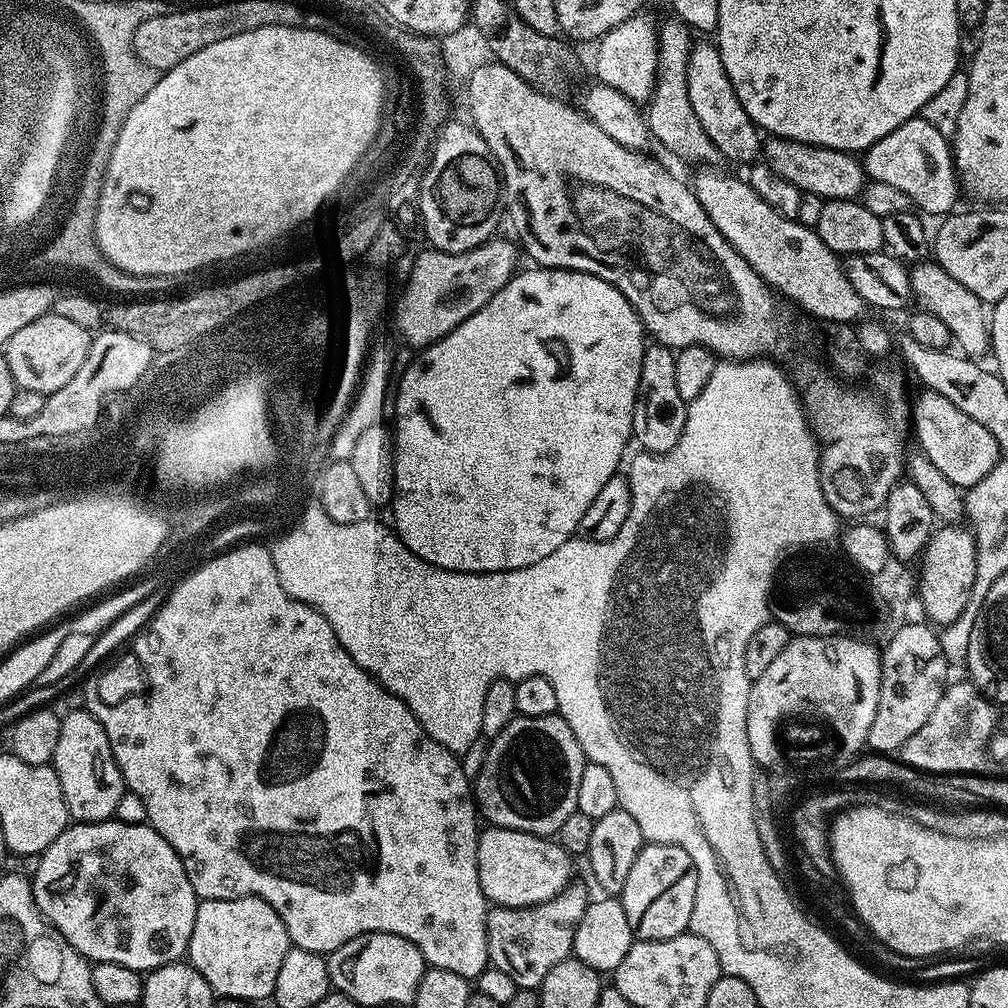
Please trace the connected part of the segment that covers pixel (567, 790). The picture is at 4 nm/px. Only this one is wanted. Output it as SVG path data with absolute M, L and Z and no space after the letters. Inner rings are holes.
M559 714L542 718L517 715L497 736L491 737L482 770L474 777L479 815L497 828L555 837L562 822L577 812L578 786L585 763L574 730Z

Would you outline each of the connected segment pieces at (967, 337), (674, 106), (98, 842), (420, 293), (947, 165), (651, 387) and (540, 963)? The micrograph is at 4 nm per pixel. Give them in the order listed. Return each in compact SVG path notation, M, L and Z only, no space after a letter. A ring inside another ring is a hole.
M921 262L908 273L912 287L912 300L923 311L934 314L946 326L949 337L954 341L955 347L969 358L984 358L988 356L992 346L992 330L990 316L986 311L985 301L978 298L978 294L970 294L958 278L950 278L946 270L935 262Z
M669 18L658 28L660 37L660 61L656 71L656 85L652 96L646 102L646 119L649 133L668 152L673 152L680 160L702 160L705 165L712 166L721 159L720 151L710 142L706 130L702 130L702 122L698 122L698 114L694 114L694 106L690 106L688 87L686 86L686 66L688 53L694 43L693 33L681 20Z
M113 818L93 824L69 823L64 832L58 834L58 838L54 838L52 845L39 857L38 863L40 865L36 868L36 876L31 877L32 892L36 896L36 904L40 907L40 913L44 915L44 919L52 927L57 928L66 938L66 942L70 942L70 946L74 946L74 950L78 950L78 954L82 954L85 960L97 964L118 962L118 966L130 966L130 970L147 974L153 968L177 963L187 953L190 934L194 930L194 922L196 921L198 897L178 854L160 837L160 833L147 823L127 824L126 821L120 819Z
M490 239L481 248L469 252L448 252L440 256L435 250L427 250L413 262L396 308L396 324L416 350L423 350L450 334L463 320L486 306L496 291L512 279L517 267L517 245L511 239L500 239Z
M920 114L902 122L898 130L890 130L886 138L878 138L878 142L863 153L862 163L868 180L886 182L902 190L902 194L906 194L921 213L929 212L935 218L951 213L957 207L956 199L962 196L949 137L934 130L934 126L930 126L930 122L926 122Z
M649 343L642 354L642 374L636 391L636 409L632 415L632 435L643 451L650 453L669 452L678 446L682 430L686 426L688 404L674 386L674 362L676 352L664 344Z
M573 882L552 900L529 908L493 907L486 922L486 942L491 967L507 970L517 988L539 989L540 983L558 966L572 956L574 930L582 922L582 914L590 903L588 888Z

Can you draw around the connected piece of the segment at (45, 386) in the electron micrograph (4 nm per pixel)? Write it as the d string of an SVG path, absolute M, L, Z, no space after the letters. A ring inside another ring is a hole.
M49 314L34 318L30 326L22 326L22 330L18 330L18 334L11 336L8 343L3 345L2 354L10 366L16 387L38 390L46 398L52 392L62 390L62 386L66 386L66 382L78 374L78 366L86 362L92 341L89 329L67 318Z

